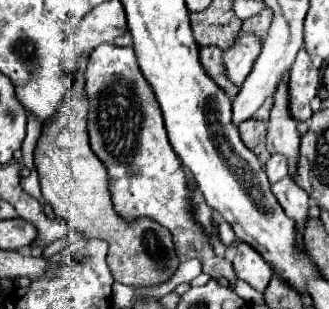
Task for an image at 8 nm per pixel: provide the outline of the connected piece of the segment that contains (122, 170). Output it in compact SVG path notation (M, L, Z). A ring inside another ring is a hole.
M110 43L98 45L98 49L90 53L86 69L86 95L90 99L90 147L110 173L110 193L116 211L124 219L150 217L160 225L168 227L174 237L176 255L180 257L180 261L198 257L202 261L204 273L212 277L226 277L230 279L232 287L236 279L232 263L214 257L208 237L192 219L186 173L168 141L160 105L154 97L150 83L144 79L136 63L134 49L116 47Z

